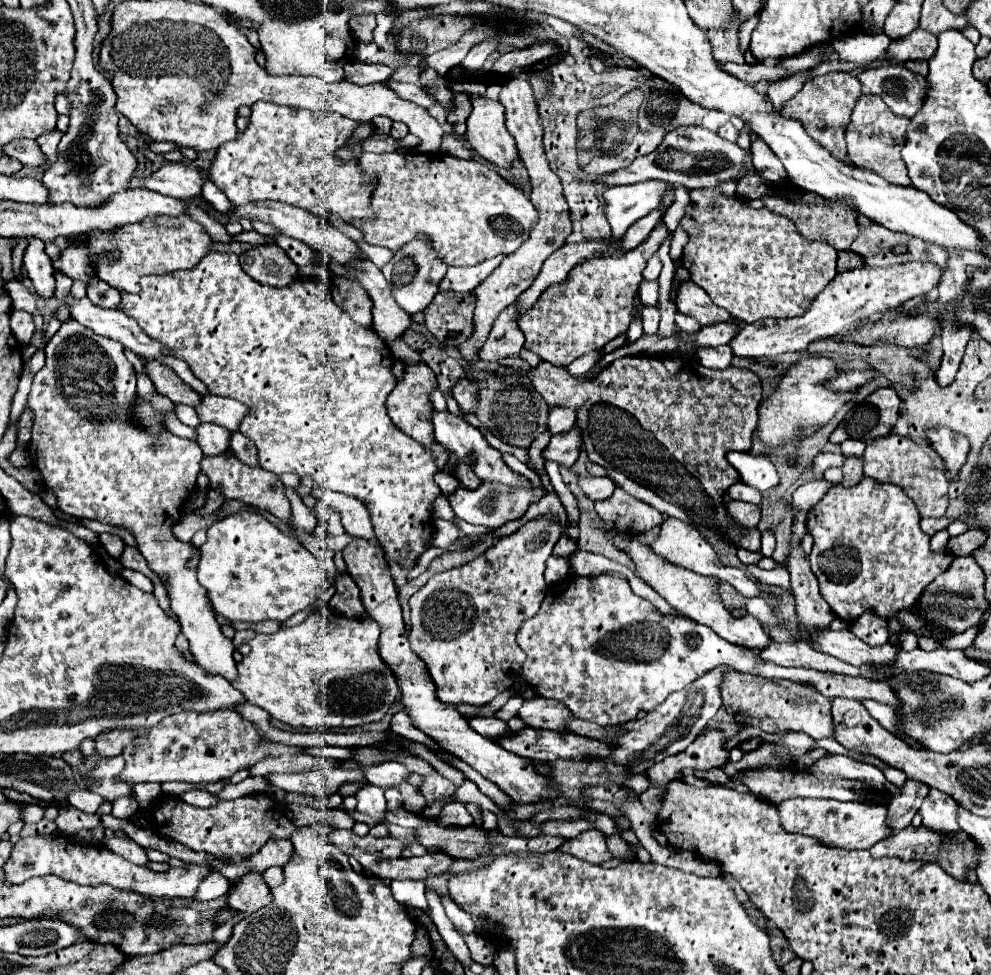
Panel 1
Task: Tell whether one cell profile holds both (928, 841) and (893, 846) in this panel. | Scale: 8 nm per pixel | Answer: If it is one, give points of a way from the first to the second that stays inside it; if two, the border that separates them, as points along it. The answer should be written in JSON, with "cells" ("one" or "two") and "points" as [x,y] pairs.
{"cells":"one","points":[[910,839]]}

